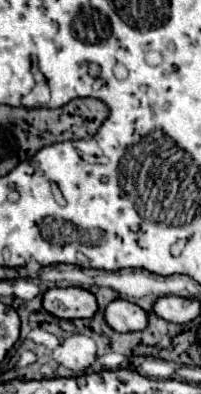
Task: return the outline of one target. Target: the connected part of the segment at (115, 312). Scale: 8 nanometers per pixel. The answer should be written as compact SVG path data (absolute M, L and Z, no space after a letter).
M116 299L106 307L106 321L114 331L142 331L148 325L148 313L126 299Z

